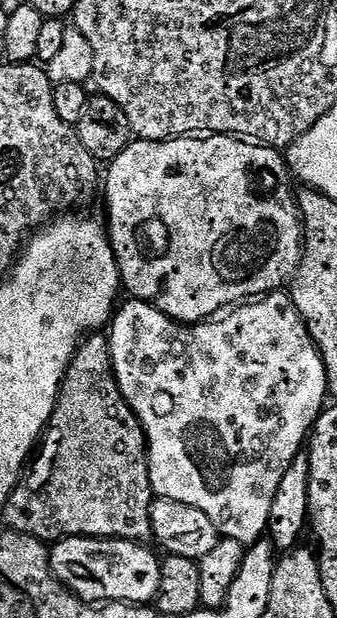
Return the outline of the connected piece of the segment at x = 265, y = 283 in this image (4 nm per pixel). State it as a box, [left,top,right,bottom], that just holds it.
[102,135,302,323]

